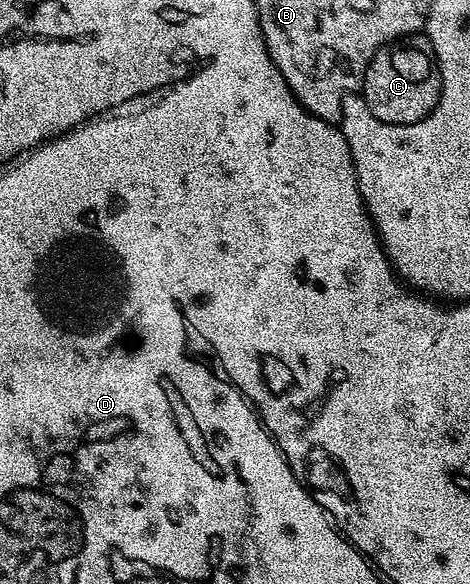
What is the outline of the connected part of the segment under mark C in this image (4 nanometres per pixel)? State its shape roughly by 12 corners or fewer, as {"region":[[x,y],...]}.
{"region":[[431,41],[381,47],[360,94],[372,116],[410,125],[440,100]]}

